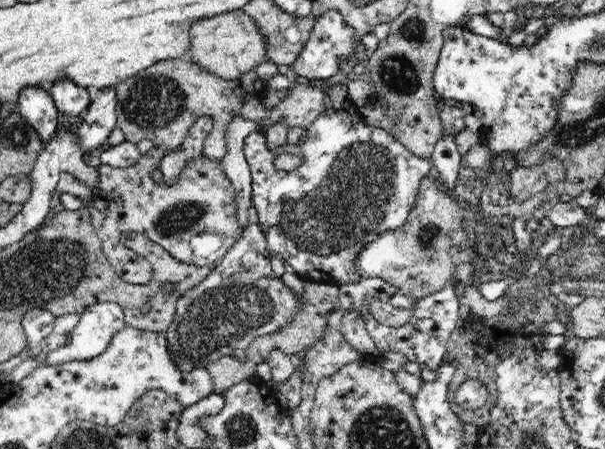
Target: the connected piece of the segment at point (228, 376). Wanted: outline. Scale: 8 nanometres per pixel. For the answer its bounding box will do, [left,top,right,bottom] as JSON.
[204,355,257,394]

